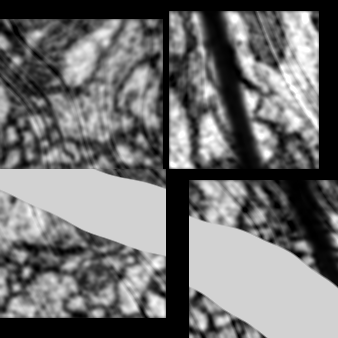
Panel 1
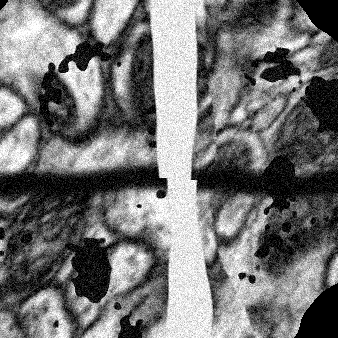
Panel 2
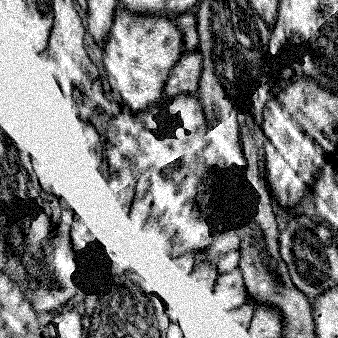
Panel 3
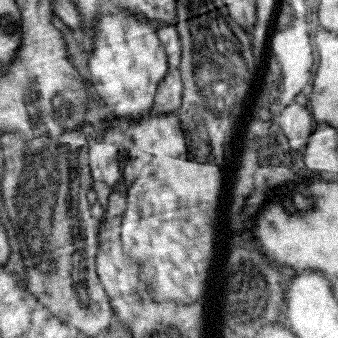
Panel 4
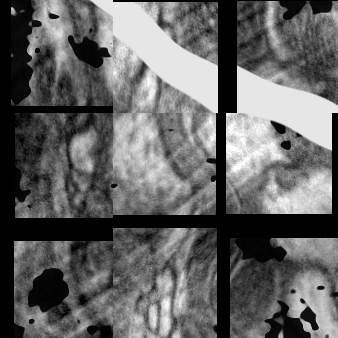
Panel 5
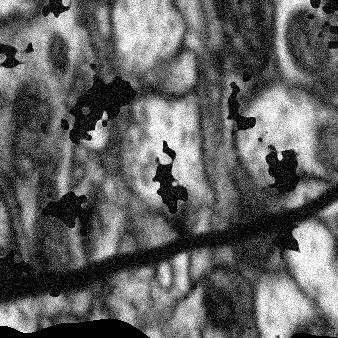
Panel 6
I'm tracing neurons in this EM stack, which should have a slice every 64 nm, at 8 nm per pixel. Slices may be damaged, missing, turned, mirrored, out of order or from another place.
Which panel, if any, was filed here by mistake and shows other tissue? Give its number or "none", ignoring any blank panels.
1

